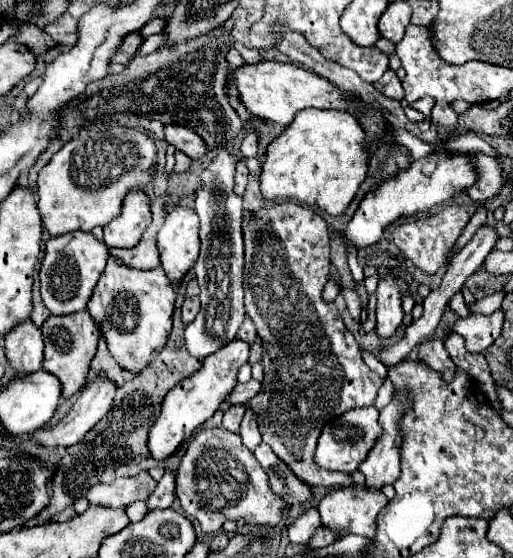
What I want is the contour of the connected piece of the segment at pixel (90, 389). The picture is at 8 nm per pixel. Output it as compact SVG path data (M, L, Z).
M97 376L83 392L77 394L77 400L75 400L75 404L71 406L69 414L67 414L57 426L53 426L53 428L49 428L49 430L35 430L35 432L33 432L35 442L37 442L39 446L49 448L49 450L55 450L55 448L59 448L59 446L67 448L67 446L73 446L73 444L81 442L83 436L109 412L113 398L115 398L115 384L109 382L105 376Z

